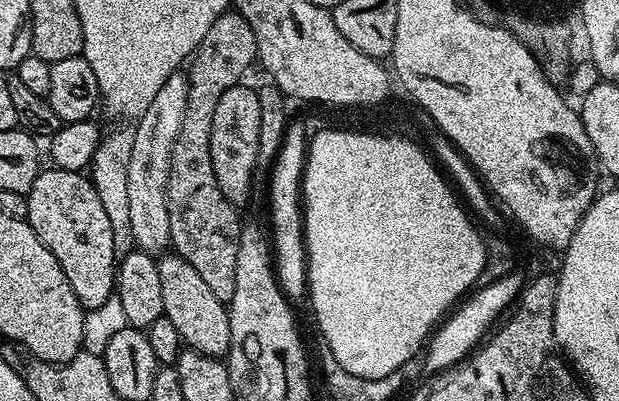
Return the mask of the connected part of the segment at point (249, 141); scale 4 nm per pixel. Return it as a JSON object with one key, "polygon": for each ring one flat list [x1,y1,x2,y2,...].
{"polygon":[[238,85,227,89,223,97,219,97,219,105,215,105,215,113,211,117,211,165,215,169,215,181,219,181,219,189,227,201,235,205,242,205,249,199,253,191,253,174,259,171,257,154,259,153,259,97,258,92,252,87]]}

